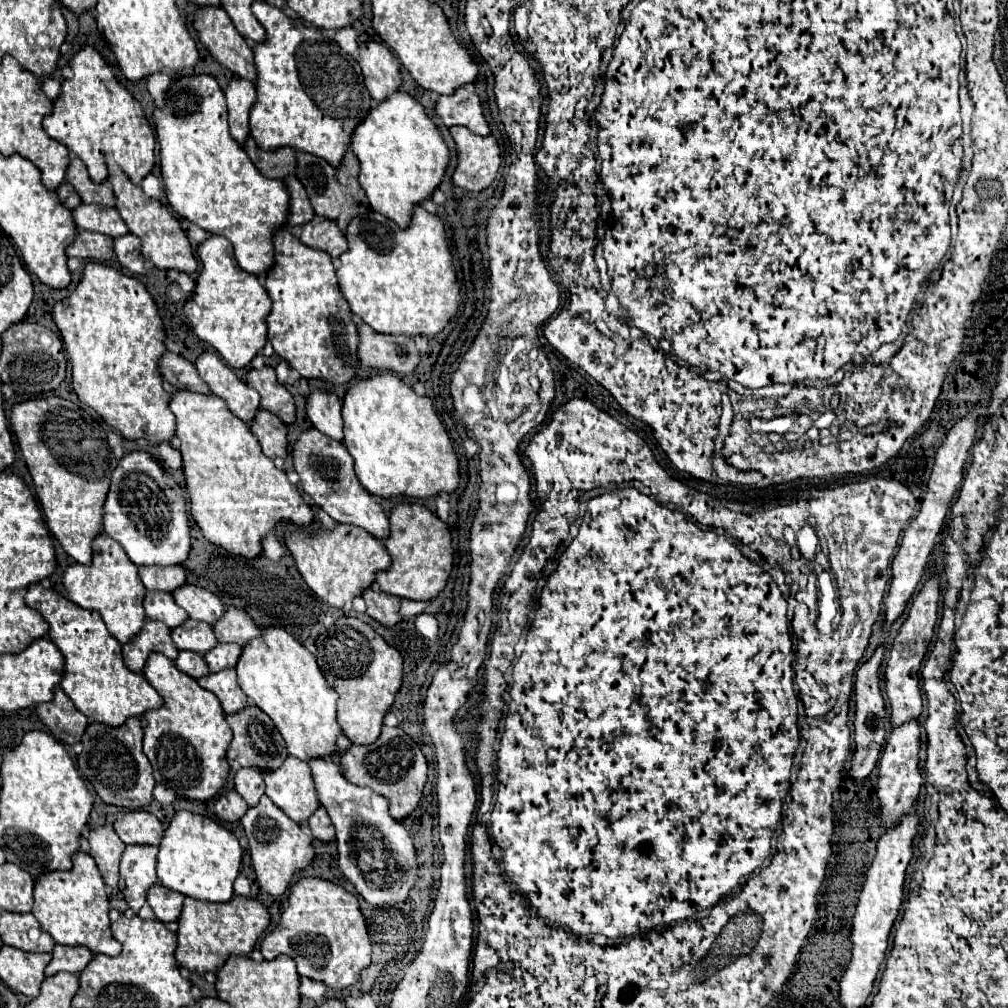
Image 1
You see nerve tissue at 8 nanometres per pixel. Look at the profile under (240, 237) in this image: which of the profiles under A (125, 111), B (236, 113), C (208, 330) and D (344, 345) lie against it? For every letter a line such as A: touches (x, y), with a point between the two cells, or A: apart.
A: touches (155, 136)
B: touches (227, 119)
C: touches (234, 256)
D: touches (273, 249)

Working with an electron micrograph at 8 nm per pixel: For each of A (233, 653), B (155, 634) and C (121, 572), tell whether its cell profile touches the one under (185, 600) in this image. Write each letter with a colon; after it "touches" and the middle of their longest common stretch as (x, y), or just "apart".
A: apart
B: apart
C: apart

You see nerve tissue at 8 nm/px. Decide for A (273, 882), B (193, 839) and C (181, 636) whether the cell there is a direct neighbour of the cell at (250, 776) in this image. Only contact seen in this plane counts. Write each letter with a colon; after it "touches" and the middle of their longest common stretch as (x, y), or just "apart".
A: touches (258, 801)
B: apart
C: apart

